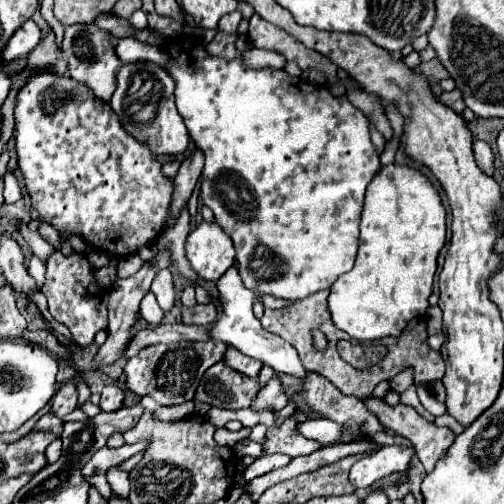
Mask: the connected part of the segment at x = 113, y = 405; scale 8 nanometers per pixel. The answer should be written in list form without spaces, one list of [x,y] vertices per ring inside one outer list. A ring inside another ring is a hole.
[[[115,383],[105,385],[101,391],[101,401],[99,401],[101,411],[107,411],[107,413],[119,411],[123,407],[123,397],[125,397],[125,393],[119,385],[115,385]]]

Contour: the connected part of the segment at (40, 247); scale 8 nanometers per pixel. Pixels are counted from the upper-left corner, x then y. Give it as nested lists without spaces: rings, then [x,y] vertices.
[[[17,223],[17,229],[19,229],[19,233],[23,235],[23,239],[29,243],[29,247],[31,247],[31,251],[41,259],[41,261],[45,261],[45,257],[49,257],[55,249],[53,249],[53,245],[49,245],[37,231],[29,231],[29,227],[27,225],[21,225],[21,223]]]

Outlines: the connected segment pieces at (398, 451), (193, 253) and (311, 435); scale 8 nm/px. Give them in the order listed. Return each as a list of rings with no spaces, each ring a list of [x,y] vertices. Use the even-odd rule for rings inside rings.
[[[391,445],[383,447],[377,453],[357,461],[351,467],[351,483],[359,489],[367,489],[381,481],[383,477],[389,477],[393,473],[407,473],[411,467],[411,457],[413,457],[413,447],[405,445]]]
[[[203,221],[201,225],[197,225],[197,229],[189,233],[185,249],[187,249],[187,259],[191,261],[195,273],[199,277],[203,277],[205,281],[217,281],[233,265],[233,261],[235,261],[233,241],[231,241],[231,237],[217,223]]]
[[[309,419],[297,429],[305,439],[319,441],[321,445],[333,445],[343,439],[343,429],[329,419]]]

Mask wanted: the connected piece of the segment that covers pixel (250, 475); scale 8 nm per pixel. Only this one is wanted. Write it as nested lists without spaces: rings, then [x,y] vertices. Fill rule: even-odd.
[[[275,453],[275,455],[261,455],[259,459],[255,459],[255,461],[245,469],[243,479],[245,479],[245,481],[253,481],[255,477],[265,475],[265,473],[269,473],[271,469],[279,469],[279,467],[283,467],[283,465],[287,465],[287,463],[289,463],[289,457],[287,457],[287,455],[279,455],[279,453]]]

